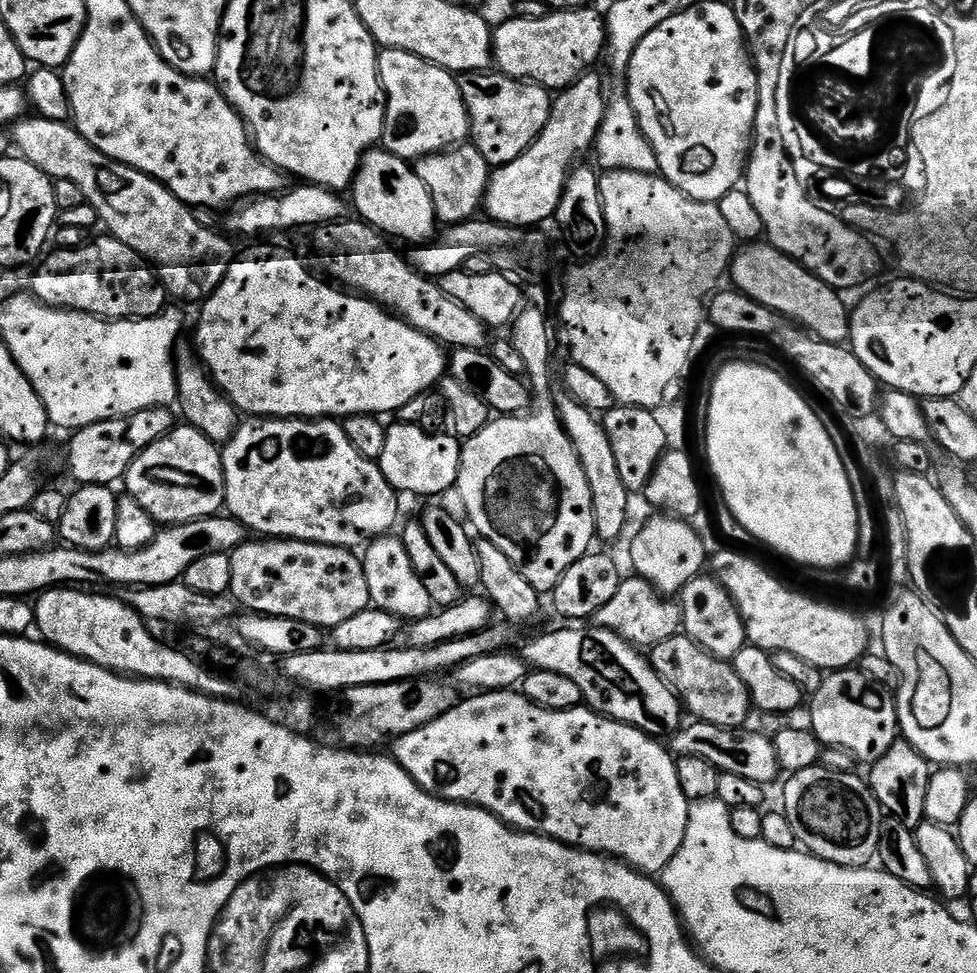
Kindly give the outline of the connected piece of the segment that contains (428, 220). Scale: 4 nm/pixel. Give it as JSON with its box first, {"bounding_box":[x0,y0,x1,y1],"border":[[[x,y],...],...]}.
{"bounding_box":[350,150,437,246],"border":[[[373,150],[364,155],[364,161],[360,163],[356,178],[352,181],[350,195],[352,195],[352,200],[350,196],[351,207],[352,204],[356,207],[355,215],[365,224],[372,225],[377,232],[385,237],[397,236],[400,240],[409,240],[409,245],[419,246],[431,241],[437,231],[436,207],[430,198],[430,190],[426,190],[422,178],[418,178],[415,167],[409,161],[398,158],[390,151]]]}

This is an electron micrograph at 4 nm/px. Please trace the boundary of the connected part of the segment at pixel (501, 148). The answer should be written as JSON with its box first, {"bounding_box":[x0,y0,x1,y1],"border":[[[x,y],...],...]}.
{"bounding_box":[459,70,553,166],"border":[[[492,70],[465,72],[459,81],[468,120],[472,124],[471,143],[489,166],[514,162],[514,158],[521,156],[542,134],[552,113],[553,97],[549,89]]]}

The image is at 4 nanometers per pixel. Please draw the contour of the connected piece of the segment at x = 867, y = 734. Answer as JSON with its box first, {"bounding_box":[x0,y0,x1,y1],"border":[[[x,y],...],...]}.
{"bounding_box":[810,667,898,766],"border":[[[859,667],[832,670],[811,697],[810,730],[821,745],[841,748],[864,766],[876,763],[898,738],[898,714],[895,695],[885,685],[872,680]]]}

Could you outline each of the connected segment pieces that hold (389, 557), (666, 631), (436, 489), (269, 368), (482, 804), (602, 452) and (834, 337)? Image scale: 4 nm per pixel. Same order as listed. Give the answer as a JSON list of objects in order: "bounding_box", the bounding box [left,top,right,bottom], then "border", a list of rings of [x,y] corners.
[{"bounding_box":[362,535,434,622],"border":[[[399,535],[379,536],[371,541],[363,549],[362,559],[366,586],[370,586],[371,607],[396,616],[401,622],[421,620],[433,615],[434,605],[430,593],[426,586],[422,586],[422,578],[418,578],[414,565],[410,563],[410,554],[406,554],[406,546]]]},{"bounding_box":[594,574,684,650],"border":[[[635,574],[621,579],[614,598],[602,606],[594,617],[595,627],[608,628],[626,641],[641,650],[650,650],[658,642],[666,642],[666,638],[681,635],[684,619],[680,613],[680,605],[658,591],[650,581],[643,580]]]},{"bounding_box":[378,422,461,498],"border":[[[399,422],[387,425],[386,446],[378,461],[386,482],[397,493],[409,492],[412,496],[439,498],[443,492],[456,487],[460,473],[461,441],[451,434],[435,436],[435,431],[419,428],[416,424]]]},{"bounding_box":[194,252,446,418],"border":[[[268,252],[265,256],[244,256],[241,260],[240,257],[233,259],[226,278],[222,278],[218,290],[214,290],[214,294],[203,301],[201,308],[204,309],[201,310],[200,321],[196,324],[194,347],[200,359],[203,360],[205,369],[216,381],[216,387],[241,413],[252,418],[343,418],[358,414],[385,414],[384,412],[396,414],[402,406],[406,406],[406,402],[410,402],[410,398],[435,389],[440,381],[445,379],[446,352],[431,336],[427,336],[425,332],[419,332],[416,328],[411,328],[399,316],[385,310],[381,305],[363,295],[349,294],[333,286],[327,279],[324,280],[311,276],[307,266],[298,257],[291,256],[288,252]]]},{"bounding_box":[391,690,690,874],"border":[[[516,690],[480,692],[469,696],[472,696],[469,700],[461,699],[446,714],[434,718],[434,722],[430,722],[427,728],[410,730],[410,734],[402,734],[391,741],[392,759],[401,764],[419,788],[423,788],[432,796],[439,796],[441,800],[453,800],[456,804],[475,804],[477,808],[493,812],[505,824],[519,828],[522,832],[535,832],[537,836],[548,836],[552,840],[569,844],[572,848],[582,848],[585,852],[599,852],[623,860],[625,864],[632,865],[637,872],[659,874],[670,862],[670,858],[678,854],[678,846],[682,846],[682,838],[686,838],[690,802],[686,794],[682,794],[682,785],[678,783],[678,770],[673,753],[665,745],[664,749],[660,745],[663,743],[657,737],[648,735],[640,728],[612,720],[608,716],[601,716],[599,712],[594,712],[587,706],[570,710],[546,710],[530,702]]]},{"bounding_box":[554,392,628,540],"border":[[[567,392],[555,393],[554,407],[560,416],[560,425],[566,430],[574,450],[578,454],[578,462],[582,462],[582,470],[586,470],[586,482],[590,482],[590,502],[594,506],[594,526],[596,540],[616,540],[624,532],[628,524],[628,487],[622,483],[618,474],[618,465],[614,459],[614,450],[610,450],[610,438],[606,438],[603,423],[586,406],[574,402]]]},{"bounding_box":[730,242,852,344],"border":[[[752,242],[741,247],[732,258],[730,265],[730,280],[732,280],[739,291],[746,293],[754,302],[769,308],[771,312],[781,317],[789,316],[801,324],[801,329],[807,330],[818,340],[825,340],[831,344],[844,344],[849,339],[852,331],[849,305],[844,305],[844,300],[837,289],[831,288],[826,282],[822,282],[814,273],[802,267],[797,260],[792,260],[786,254],[782,254],[777,248],[767,242]]]}]

